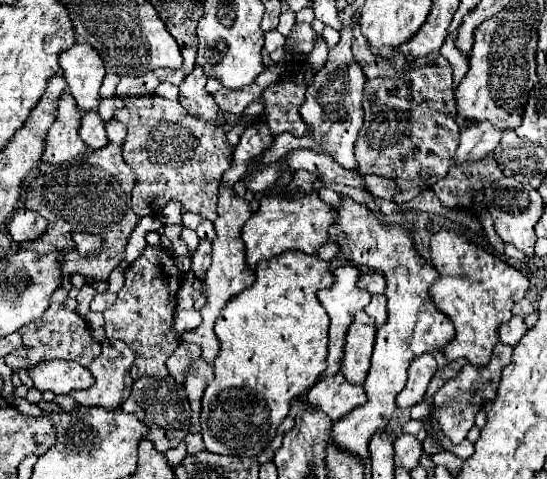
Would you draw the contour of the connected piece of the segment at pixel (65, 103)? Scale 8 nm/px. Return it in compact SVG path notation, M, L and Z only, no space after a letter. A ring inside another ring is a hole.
M69 93L59 99L59 115L45 135L43 161L45 163L65 163L87 151L85 143L79 139L77 129L81 125L81 113L77 103Z

